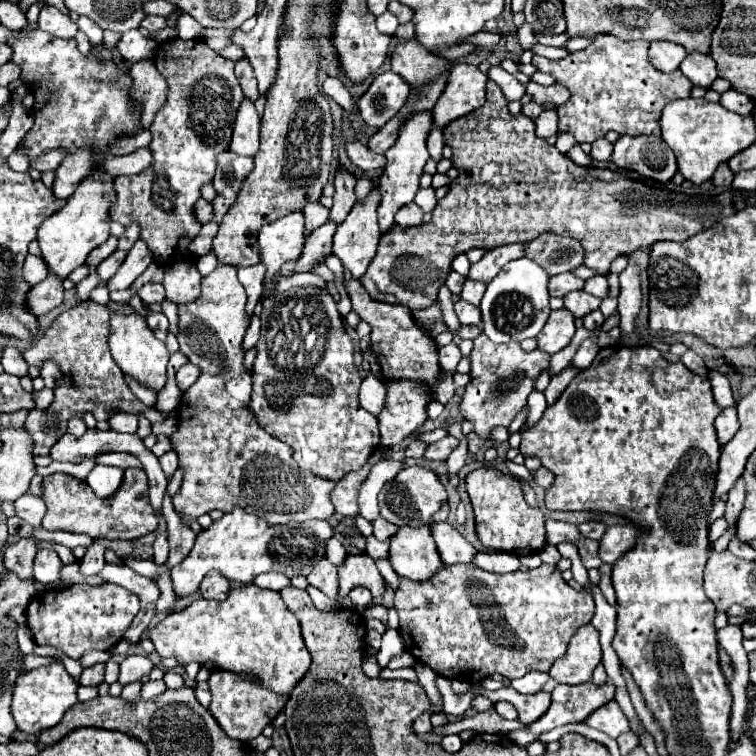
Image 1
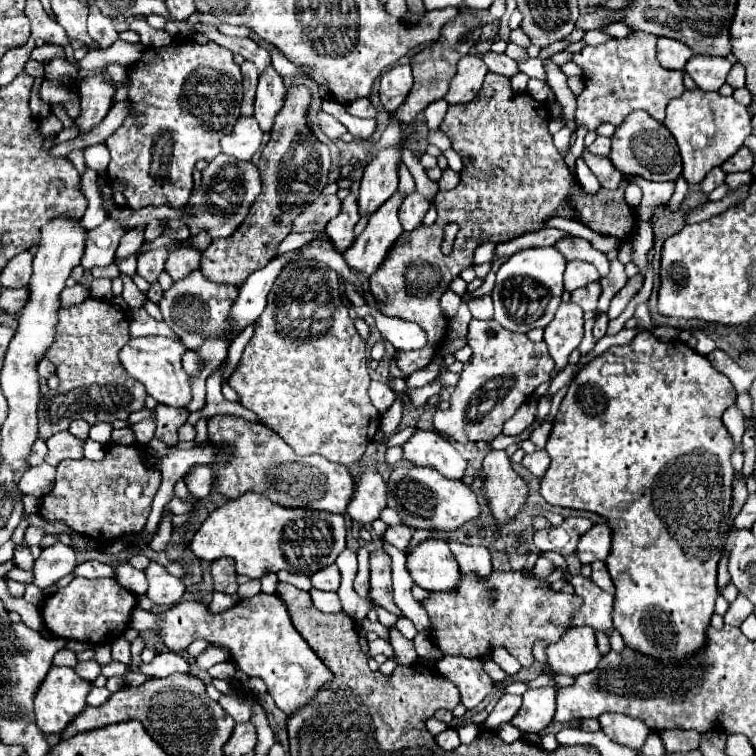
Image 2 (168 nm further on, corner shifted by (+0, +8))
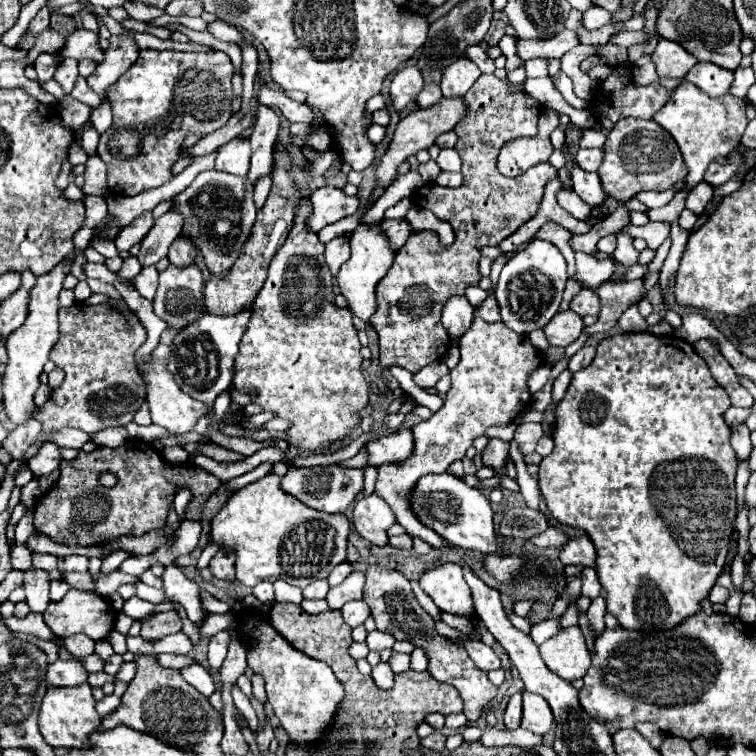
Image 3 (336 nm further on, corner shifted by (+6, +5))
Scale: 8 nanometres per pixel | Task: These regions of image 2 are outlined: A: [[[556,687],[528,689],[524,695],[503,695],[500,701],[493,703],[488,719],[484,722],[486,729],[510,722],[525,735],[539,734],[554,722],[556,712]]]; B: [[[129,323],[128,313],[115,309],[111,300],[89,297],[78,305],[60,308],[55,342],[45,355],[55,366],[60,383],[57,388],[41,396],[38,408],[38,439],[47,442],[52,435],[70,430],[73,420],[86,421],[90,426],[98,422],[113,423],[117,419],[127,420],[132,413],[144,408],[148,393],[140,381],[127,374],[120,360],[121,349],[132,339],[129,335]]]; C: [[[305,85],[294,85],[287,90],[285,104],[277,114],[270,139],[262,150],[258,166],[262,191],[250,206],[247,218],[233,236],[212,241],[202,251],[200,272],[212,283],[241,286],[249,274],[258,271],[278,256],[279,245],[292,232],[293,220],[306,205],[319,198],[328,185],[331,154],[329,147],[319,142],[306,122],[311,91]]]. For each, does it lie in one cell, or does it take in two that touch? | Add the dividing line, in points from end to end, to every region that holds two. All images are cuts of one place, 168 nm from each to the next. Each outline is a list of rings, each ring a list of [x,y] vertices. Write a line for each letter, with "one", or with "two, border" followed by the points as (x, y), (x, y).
A: two, border (522, 695), (520, 707), (510, 719), (510, 722)
B: one
C: one

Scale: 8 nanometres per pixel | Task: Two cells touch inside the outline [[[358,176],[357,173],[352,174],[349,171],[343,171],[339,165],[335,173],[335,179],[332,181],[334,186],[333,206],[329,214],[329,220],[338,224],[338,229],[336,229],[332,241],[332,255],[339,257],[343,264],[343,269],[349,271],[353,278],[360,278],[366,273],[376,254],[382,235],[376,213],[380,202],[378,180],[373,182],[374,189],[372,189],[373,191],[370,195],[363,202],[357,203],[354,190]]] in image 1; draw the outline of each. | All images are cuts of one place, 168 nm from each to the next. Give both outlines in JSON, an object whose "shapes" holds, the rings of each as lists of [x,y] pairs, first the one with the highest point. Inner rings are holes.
{"shapes":[[[[341,166],[337,168],[335,179],[332,184],[334,186],[333,206],[330,209],[329,220],[337,224],[341,224],[347,218],[350,209],[356,205],[355,185],[358,179],[357,173],[349,173],[343,171]]],[[[378,180],[373,182],[373,186],[374,189],[372,189],[373,191],[370,195],[363,202],[356,202],[356,205],[350,209],[347,218],[341,224],[338,224],[338,229],[336,229],[332,241],[332,255],[339,257],[343,264],[343,269],[349,271],[353,278],[360,278],[366,273],[369,264],[376,254],[382,235],[376,213],[377,206],[380,202]]]]}

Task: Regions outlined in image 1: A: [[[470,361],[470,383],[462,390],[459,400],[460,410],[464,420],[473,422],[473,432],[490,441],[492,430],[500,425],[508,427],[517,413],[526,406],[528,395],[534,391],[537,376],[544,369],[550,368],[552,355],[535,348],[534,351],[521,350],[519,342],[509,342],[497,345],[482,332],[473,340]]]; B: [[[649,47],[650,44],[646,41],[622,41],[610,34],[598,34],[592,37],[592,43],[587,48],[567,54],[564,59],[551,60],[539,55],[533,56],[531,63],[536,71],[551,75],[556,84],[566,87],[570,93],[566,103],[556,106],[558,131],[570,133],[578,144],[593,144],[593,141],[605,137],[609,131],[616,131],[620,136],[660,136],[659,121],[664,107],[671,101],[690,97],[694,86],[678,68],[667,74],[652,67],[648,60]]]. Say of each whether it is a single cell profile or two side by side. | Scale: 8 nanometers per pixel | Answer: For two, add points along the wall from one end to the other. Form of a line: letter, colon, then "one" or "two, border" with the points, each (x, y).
A: one
B: one

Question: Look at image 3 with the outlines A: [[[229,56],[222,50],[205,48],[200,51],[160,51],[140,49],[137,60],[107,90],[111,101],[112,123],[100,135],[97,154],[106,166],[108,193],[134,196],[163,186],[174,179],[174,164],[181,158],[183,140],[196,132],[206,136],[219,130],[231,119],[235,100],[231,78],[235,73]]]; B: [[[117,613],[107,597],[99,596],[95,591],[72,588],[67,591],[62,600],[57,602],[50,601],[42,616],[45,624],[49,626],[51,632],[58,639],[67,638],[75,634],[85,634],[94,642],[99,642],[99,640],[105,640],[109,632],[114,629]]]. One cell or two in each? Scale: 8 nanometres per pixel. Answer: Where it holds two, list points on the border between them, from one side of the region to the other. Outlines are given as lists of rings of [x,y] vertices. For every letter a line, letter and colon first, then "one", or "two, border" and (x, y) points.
A: one
B: one

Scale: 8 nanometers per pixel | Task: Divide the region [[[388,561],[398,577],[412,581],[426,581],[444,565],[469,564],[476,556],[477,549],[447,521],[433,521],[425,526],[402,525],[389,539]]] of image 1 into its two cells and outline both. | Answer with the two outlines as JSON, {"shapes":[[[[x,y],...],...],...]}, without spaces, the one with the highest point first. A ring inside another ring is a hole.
{"shapes":[[[[433,521],[429,523],[430,532],[440,553],[444,565],[469,564],[476,556],[477,549],[447,521]]],[[[402,525],[388,542],[388,561],[400,578],[412,581],[426,581],[429,577],[434,576],[440,568],[444,568],[444,562],[441,561],[440,553],[437,552],[437,546],[428,525],[417,526],[416,528]]]]}

